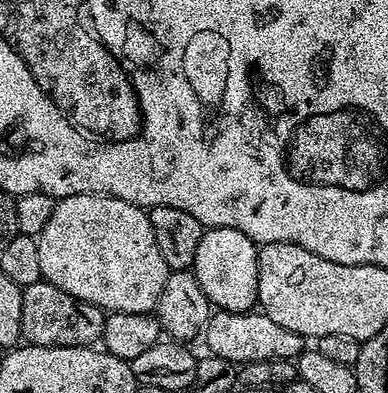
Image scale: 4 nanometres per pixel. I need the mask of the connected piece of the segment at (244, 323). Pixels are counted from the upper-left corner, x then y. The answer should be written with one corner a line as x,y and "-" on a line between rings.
260,310
248,312
214,311
205,325
203,341
210,353
219,358
227,358
227,362
238,366
247,362
263,362
271,358
283,358
296,361
303,351
303,337
279,326
279,322
271,322

